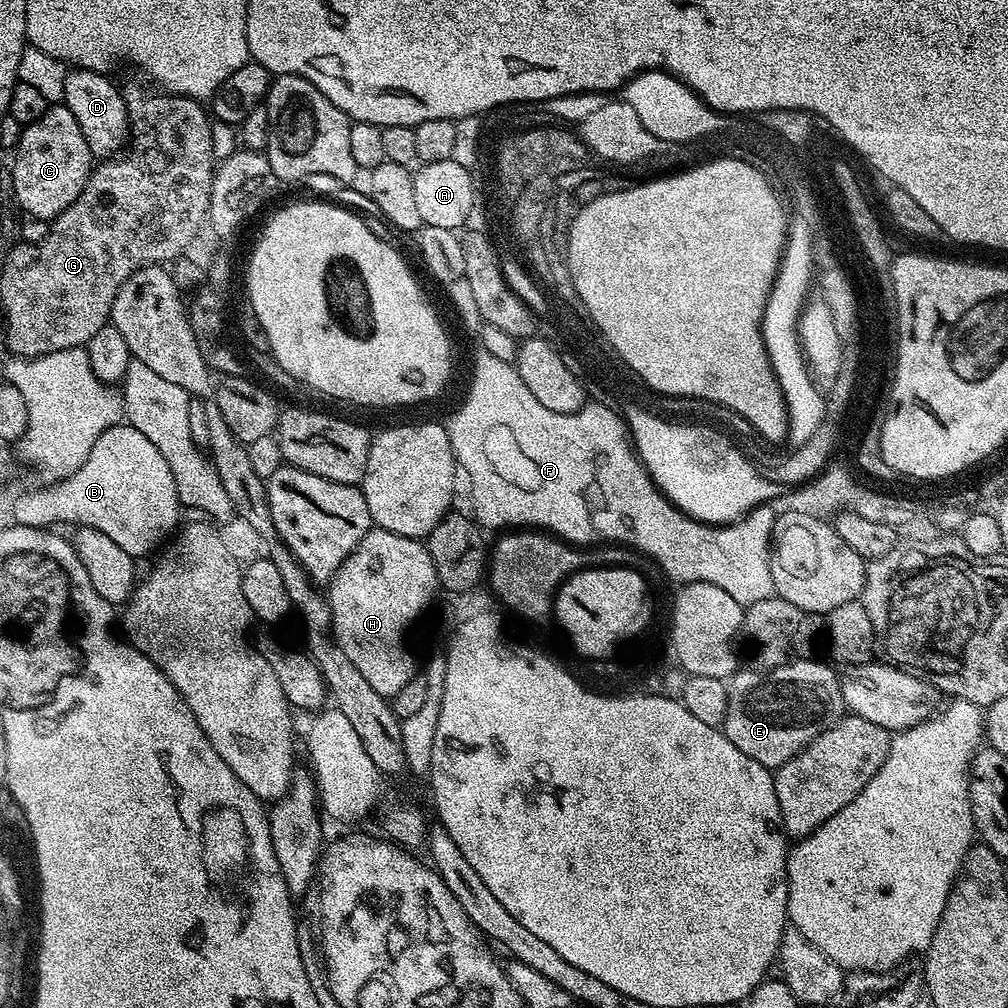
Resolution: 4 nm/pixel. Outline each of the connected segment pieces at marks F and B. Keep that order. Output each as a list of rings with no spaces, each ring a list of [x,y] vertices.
[[[480,354],[480,357],[476,360],[476,369],[472,372],[472,389],[469,390],[464,405],[453,414],[452,421],[447,421],[446,424],[448,440],[452,443],[452,450],[459,467],[462,469],[463,475],[465,472],[468,475],[469,482],[472,483],[472,500],[476,503],[475,519],[485,529],[504,528],[500,530],[508,530],[513,526],[527,526],[532,530],[547,530],[549,533],[559,536],[562,540],[585,546],[596,544],[599,540],[613,540],[611,542],[613,545],[627,546],[637,552],[659,556],[664,567],[668,568],[669,572],[673,572],[676,576],[682,578],[685,583],[698,579],[715,580],[717,586],[722,586],[722,590],[726,590],[726,594],[730,594],[730,598],[734,598],[734,602],[738,602],[742,606],[762,602],[762,598],[773,595],[772,571],[770,570],[768,554],[770,541],[773,539],[772,526],[776,522],[777,513],[771,512],[771,507],[761,506],[752,509],[747,516],[723,526],[713,526],[699,520],[693,520],[691,516],[681,512],[656,487],[655,480],[648,475],[647,468],[644,467],[639,455],[634,451],[634,444],[630,439],[625,417],[619,416],[610,407],[612,406],[604,402],[588,402],[585,403],[583,408],[579,408],[578,411],[570,414],[558,414],[554,410],[546,410],[546,406],[542,406],[542,402],[538,402],[538,398],[534,398],[534,394],[530,394],[526,382],[522,382],[522,378],[516,373],[515,367],[511,363],[499,361],[498,358],[487,354]]]
[[[126,422],[106,429],[91,448],[86,462],[66,479],[57,481],[16,497],[12,504],[12,520],[31,528],[52,528],[56,524],[76,524],[109,535],[133,558],[144,558],[166,535],[171,535],[180,519],[182,505],[177,484],[158,448],[141,431]]]

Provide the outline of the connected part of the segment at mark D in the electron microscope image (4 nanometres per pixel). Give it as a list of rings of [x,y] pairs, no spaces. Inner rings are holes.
[[[73,67],[65,78],[63,107],[68,108],[70,114],[74,114],[74,118],[78,121],[78,126],[86,138],[86,146],[90,148],[93,157],[96,158],[119,153],[130,140],[128,107],[124,101],[124,93],[119,87],[116,89],[107,80],[108,78],[103,72],[77,67]]]

